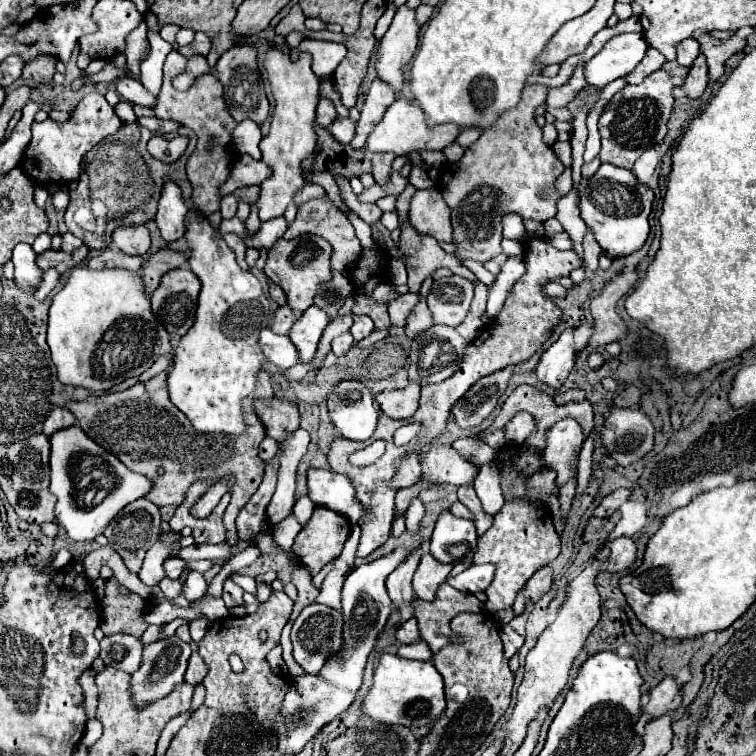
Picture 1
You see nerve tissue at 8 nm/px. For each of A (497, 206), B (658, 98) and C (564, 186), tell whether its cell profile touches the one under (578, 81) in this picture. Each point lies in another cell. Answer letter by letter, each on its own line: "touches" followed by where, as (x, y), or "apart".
A: touches (546, 97)
B: apart
C: apart

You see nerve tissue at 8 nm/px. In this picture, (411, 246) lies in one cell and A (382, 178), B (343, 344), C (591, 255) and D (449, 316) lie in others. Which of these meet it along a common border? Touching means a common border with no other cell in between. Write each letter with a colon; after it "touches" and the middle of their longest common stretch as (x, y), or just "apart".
A: apart
B: apart
C: apart
D: touches (462, 276)

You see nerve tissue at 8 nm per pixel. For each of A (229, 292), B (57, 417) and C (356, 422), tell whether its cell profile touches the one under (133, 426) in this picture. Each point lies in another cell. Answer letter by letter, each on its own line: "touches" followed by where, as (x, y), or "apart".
A: touches (193, 425)
B: touches (73, 414)
C: apart

